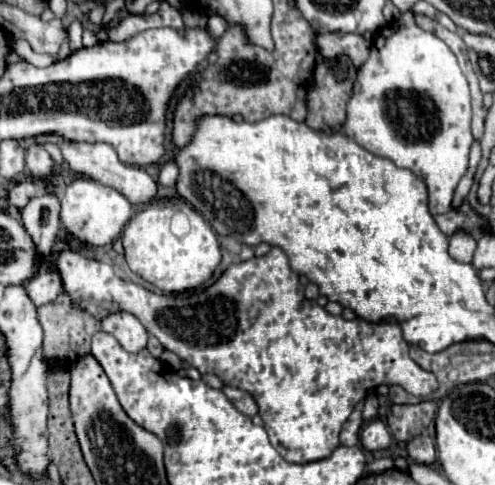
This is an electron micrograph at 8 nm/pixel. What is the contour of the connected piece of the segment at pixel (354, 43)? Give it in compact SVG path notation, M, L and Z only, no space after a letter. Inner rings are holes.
M350 33L350 35L342 35L342 39L338 41L338 49L340 55L348 55L354 63L354 67L360 67L370 53L370 43L358 35L358 33Z

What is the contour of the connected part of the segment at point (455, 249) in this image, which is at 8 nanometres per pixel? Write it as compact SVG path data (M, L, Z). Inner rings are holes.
M456 231L456 233L450 237L450 255L452 255L456 261L470 263L470 261L472 261L472 255L474 255L474 249L476 249L476 241L474 241L474 237L468 235L466 231Z

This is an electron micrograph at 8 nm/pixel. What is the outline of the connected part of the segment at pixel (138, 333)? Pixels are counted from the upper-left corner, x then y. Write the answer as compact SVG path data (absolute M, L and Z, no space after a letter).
M114 313L102 319L102 331L112 333L118 343L130 353L138 353L148 345L148 331L130 313Z

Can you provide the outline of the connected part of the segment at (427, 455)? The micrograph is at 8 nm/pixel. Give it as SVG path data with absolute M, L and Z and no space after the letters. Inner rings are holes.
M418 435L408 443L408 457L416 463L432 465L436 461L436 447L428 435Z

